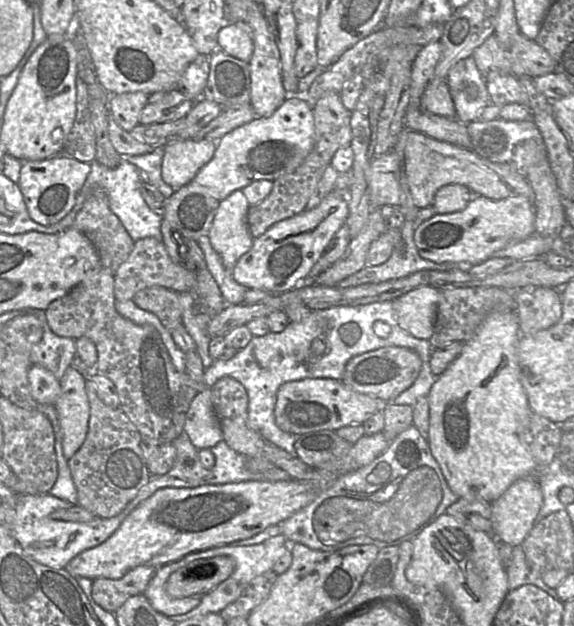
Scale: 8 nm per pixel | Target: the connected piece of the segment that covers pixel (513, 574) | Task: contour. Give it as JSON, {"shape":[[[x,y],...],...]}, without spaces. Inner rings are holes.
{"shape":[[[521,545],[513,548],[512,561],[506,568],[506,574],[509,591],[524,585],[533,585],[550,595],[552,598],[558,599],[555,589],[546,586],[541,579],[541,574],[531,570],[527,564]]]}

